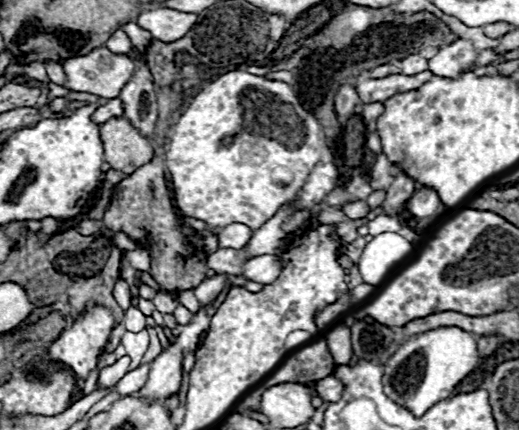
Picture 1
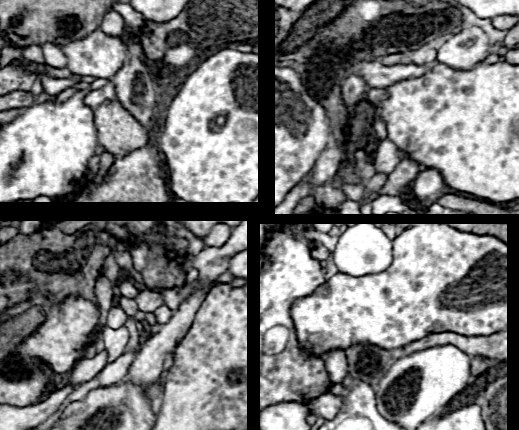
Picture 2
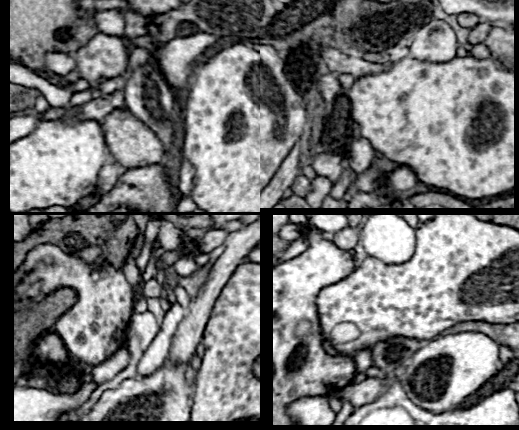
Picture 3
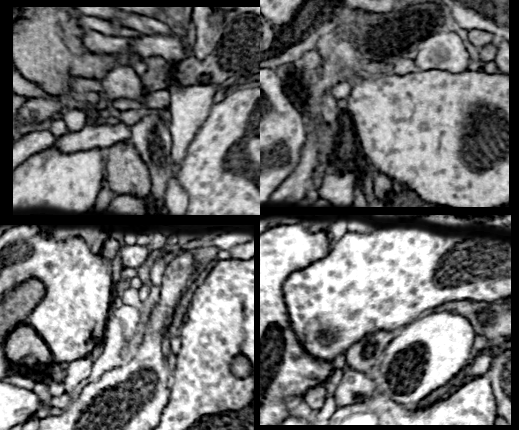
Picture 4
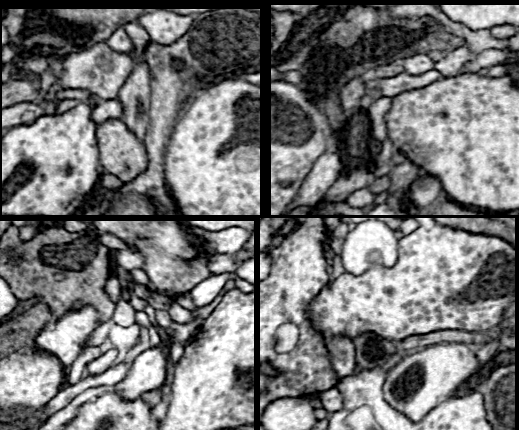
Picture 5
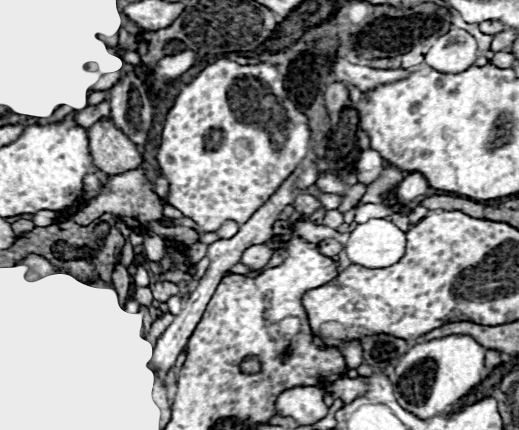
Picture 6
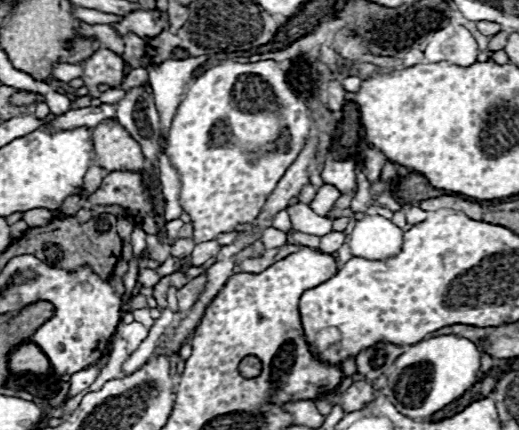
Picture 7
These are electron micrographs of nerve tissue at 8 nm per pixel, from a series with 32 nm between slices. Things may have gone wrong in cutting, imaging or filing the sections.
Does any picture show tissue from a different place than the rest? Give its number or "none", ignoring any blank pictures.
none

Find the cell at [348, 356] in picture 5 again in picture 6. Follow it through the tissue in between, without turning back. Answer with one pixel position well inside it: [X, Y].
[353, 354]

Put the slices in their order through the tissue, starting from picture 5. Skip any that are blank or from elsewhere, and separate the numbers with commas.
5, 1, 2, 6, 3, 7, 4

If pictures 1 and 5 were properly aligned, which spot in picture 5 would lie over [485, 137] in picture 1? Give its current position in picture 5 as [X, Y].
[493, 128]

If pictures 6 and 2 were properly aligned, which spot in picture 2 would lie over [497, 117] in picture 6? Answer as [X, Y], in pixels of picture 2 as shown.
[512, 115]

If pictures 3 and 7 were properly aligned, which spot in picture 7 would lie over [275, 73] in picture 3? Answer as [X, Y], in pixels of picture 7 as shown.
[276, 87]

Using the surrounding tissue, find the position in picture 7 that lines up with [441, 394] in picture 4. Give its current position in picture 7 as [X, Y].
[447, 413]

